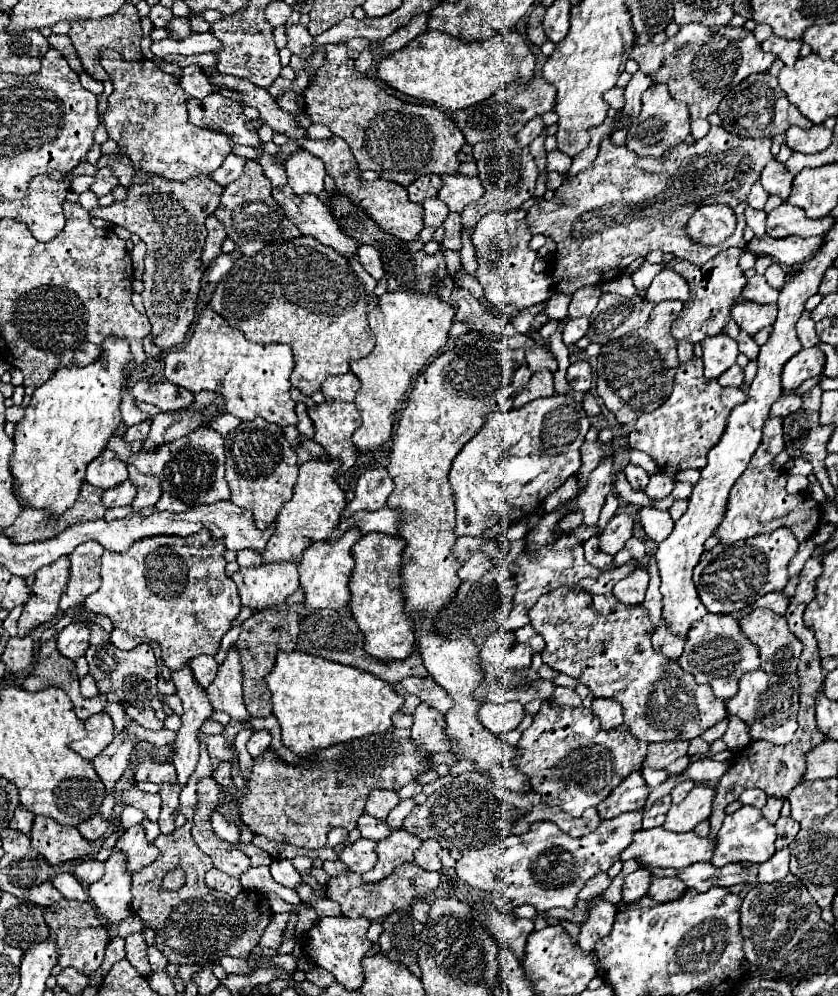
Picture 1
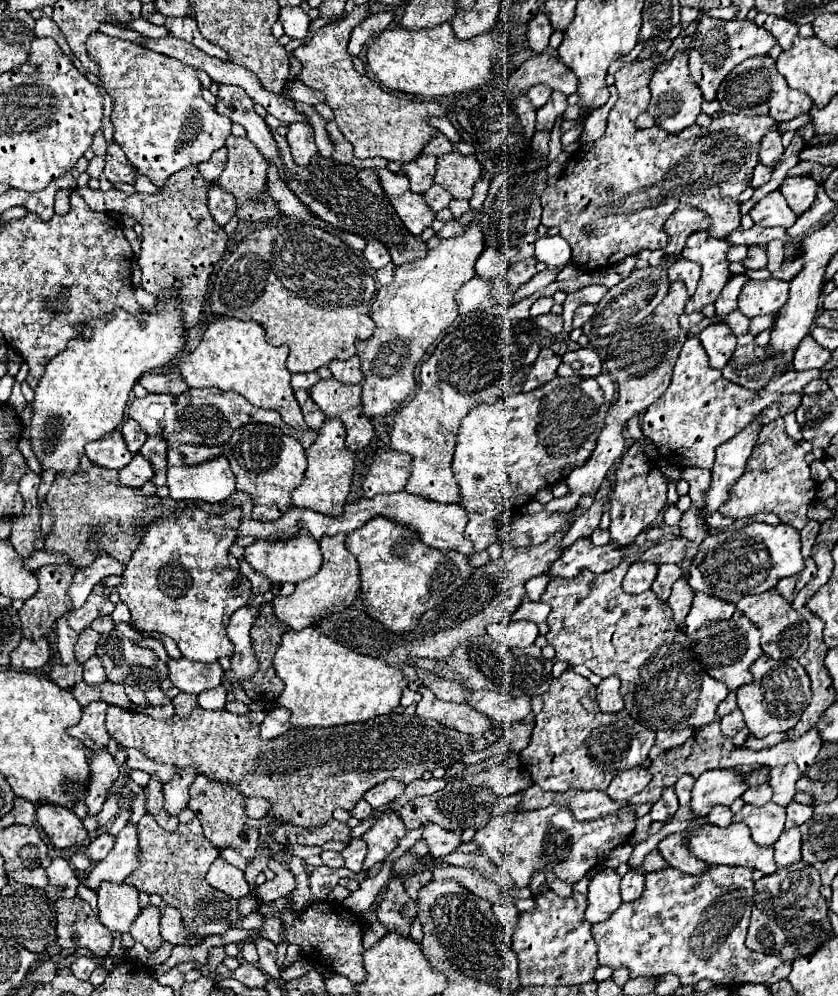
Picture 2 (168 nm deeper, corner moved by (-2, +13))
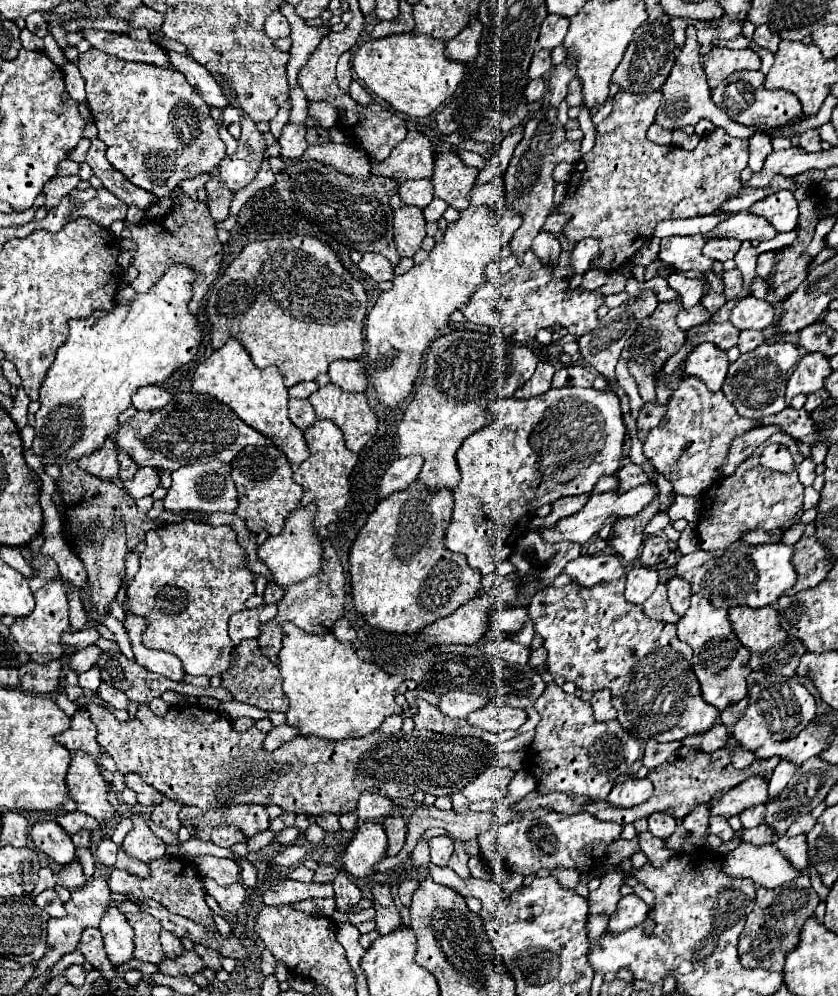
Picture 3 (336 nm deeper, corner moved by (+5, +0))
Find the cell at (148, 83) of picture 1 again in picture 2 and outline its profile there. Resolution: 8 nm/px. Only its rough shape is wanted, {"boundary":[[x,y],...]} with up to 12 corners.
{"boundary":[[101,32],[113,140],[155,186],[225,146],[195,68]]}

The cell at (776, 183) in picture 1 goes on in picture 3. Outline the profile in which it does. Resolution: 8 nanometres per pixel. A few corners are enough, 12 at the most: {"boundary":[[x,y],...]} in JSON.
{"boundary":[[754,133],[750,137],[748,167],[760,171],[772,153],[770,135]]}

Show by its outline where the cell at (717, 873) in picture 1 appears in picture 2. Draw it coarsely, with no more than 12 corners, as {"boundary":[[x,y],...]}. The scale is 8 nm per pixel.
{"boundary":[[679,834],[657,848],[673,868],[685,874],[707,872],[707,862],[689,854]]}

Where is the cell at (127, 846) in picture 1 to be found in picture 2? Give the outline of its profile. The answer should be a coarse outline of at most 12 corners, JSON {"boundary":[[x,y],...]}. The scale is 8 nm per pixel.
{"boundary":[[127,824],[107,858],[89,872],[87,886],[121,884],[141,860],[139,832]]}

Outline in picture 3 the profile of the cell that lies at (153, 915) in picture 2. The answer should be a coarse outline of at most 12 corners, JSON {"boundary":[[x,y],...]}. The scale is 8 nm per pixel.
{"boundary":[[144,911],[126,913],[134,957],[158,965],[162,925]]}

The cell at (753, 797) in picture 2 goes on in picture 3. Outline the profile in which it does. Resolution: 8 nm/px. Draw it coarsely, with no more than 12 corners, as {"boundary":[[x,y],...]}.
{"boundary":[[764,805],[740,813],[742,829],[752,829],[764,821]]}

